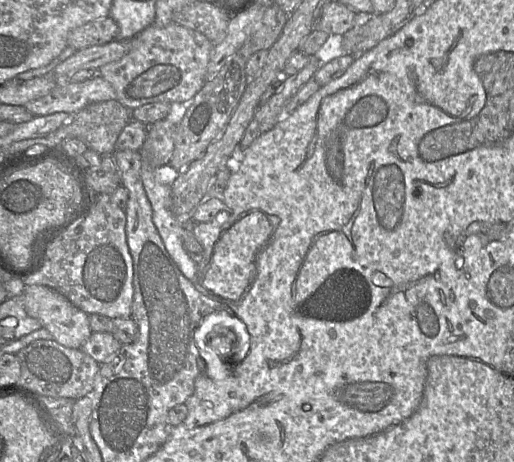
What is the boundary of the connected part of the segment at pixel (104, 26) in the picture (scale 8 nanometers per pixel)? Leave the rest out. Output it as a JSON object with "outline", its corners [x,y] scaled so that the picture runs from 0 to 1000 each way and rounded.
{"outline":[[[208,35],[142,63],[132,74],[130,95],[150,110],[175,100],[206,95],[226,82],[230,65],[232,58],[222,41]]]}

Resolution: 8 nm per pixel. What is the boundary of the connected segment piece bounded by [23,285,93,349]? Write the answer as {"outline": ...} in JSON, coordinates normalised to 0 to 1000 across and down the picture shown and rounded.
{"outline":[[[60,617],[47,626],[47,665],[53,680],[76,693],[115,745],[140,755],[156,755],[175,732],[181,716],[175,710],[173,680],[165,677],[125,639],[89,619]]]}

